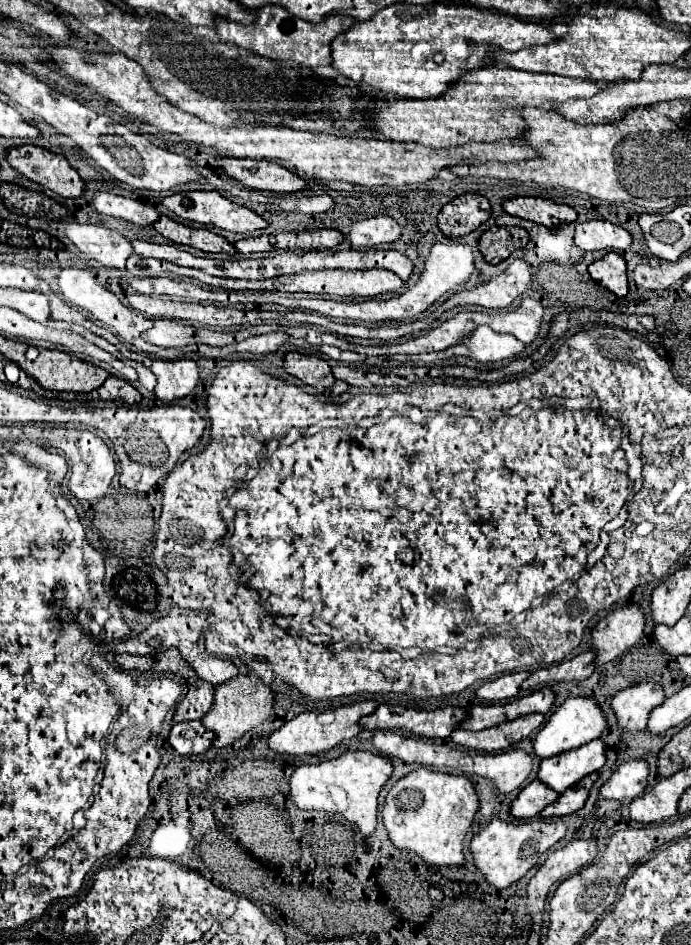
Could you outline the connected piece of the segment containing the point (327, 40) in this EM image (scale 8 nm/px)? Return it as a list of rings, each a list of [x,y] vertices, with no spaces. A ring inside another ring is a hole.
[[[265,6],[265,8],[257,10],[255,16],[257,16],[257,20],[251,26],[243,26],[243,24],[235,24],[231,20],[219,18],[215,24],[215,30],[221,40],[227,40],[245,50],[257,52],[259,56],[273,58],[273,60],[289,60],[289,62],[295,62],[297,66],[307,66],[307,68],[329,66],[331,64],[329,44],[335,40],[335,36],[353,28],[353,24],[355,24],[355,20],[351,16],[329,16],[321,24],[311,24],[311,22],[291,16],[281,6]]]

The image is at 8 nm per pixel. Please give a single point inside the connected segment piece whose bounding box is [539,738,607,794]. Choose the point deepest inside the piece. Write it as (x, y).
(560, 772)

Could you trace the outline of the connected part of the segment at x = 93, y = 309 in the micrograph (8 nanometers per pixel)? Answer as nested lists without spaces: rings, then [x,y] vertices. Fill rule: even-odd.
[[[67,268],[67,270],[61,270],[59,274],[59,286],[61,286],[61,294],[63,294],[63,300],[77,306],[77,308],[83,308],[87,310],[89,314],[93,314],[93,318],[97,322],[101,322],[103,326],[107,326],[113,334],[117,334],[121,340],[125,340],[127,344],[133,344],[137,350],[143,350],[143,352],[153,352],[153,354],[159,354],[163,356],[165,360],[175,360],[179,354],[173,352],[173,350],[167,350],[167,348],[159,348],[159,346],[153,346],[153,344],[147,344],[141,334],[145,330],[149,330],[153,326],[153,320],[151,318],[145,318],[143,314],[127,308],[121,304],[121,300],[109,292],[105,286],[101,286],[95,276],[89,272],[89,270],[79,270],[79,268]]]

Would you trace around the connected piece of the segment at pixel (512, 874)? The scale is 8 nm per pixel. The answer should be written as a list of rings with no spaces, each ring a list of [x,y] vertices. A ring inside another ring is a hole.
[[[499,818],[491,820],[479,834],[471,840],[471,854],[475,858],[477,870],[487,876],[487,882],[499,890],[511,886],[519,878],[523,878],[557,840],[561,840],[567,832],[563,822],[545,822],[543,818],[535,818],[533,822],[509,824]]]

